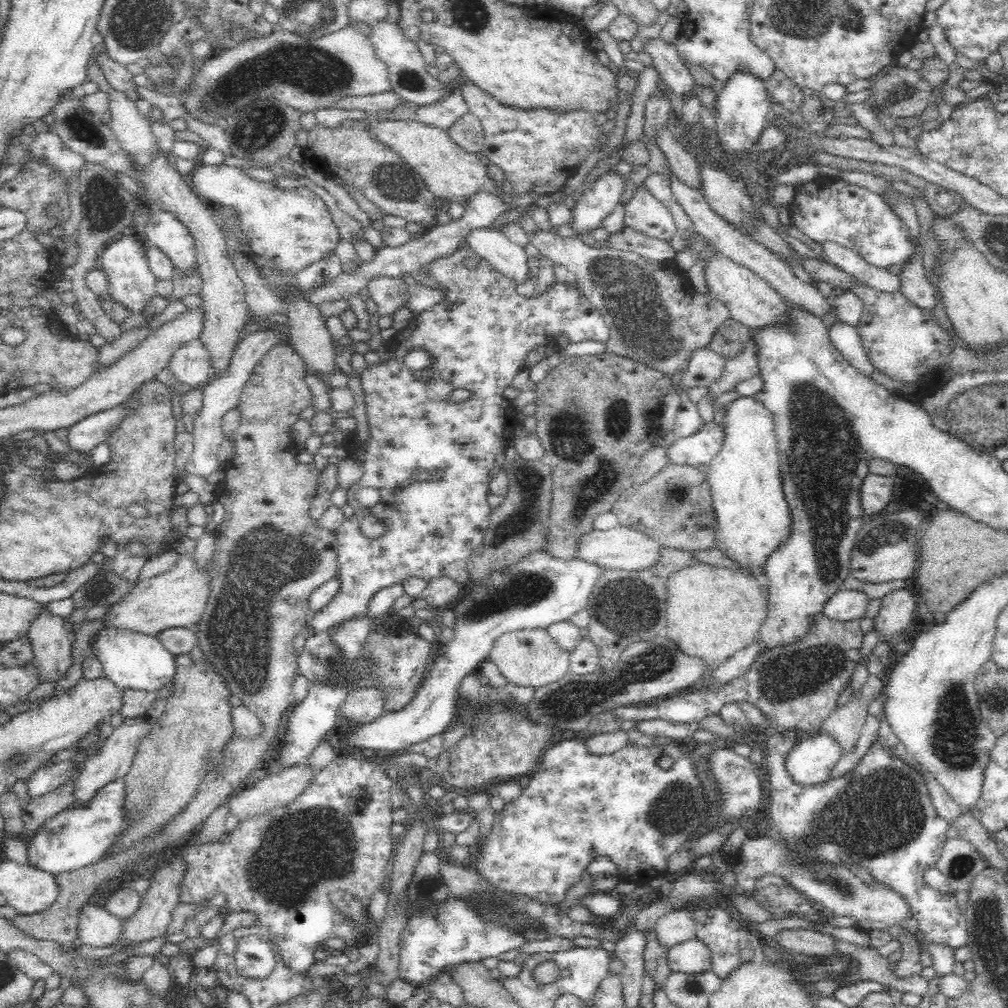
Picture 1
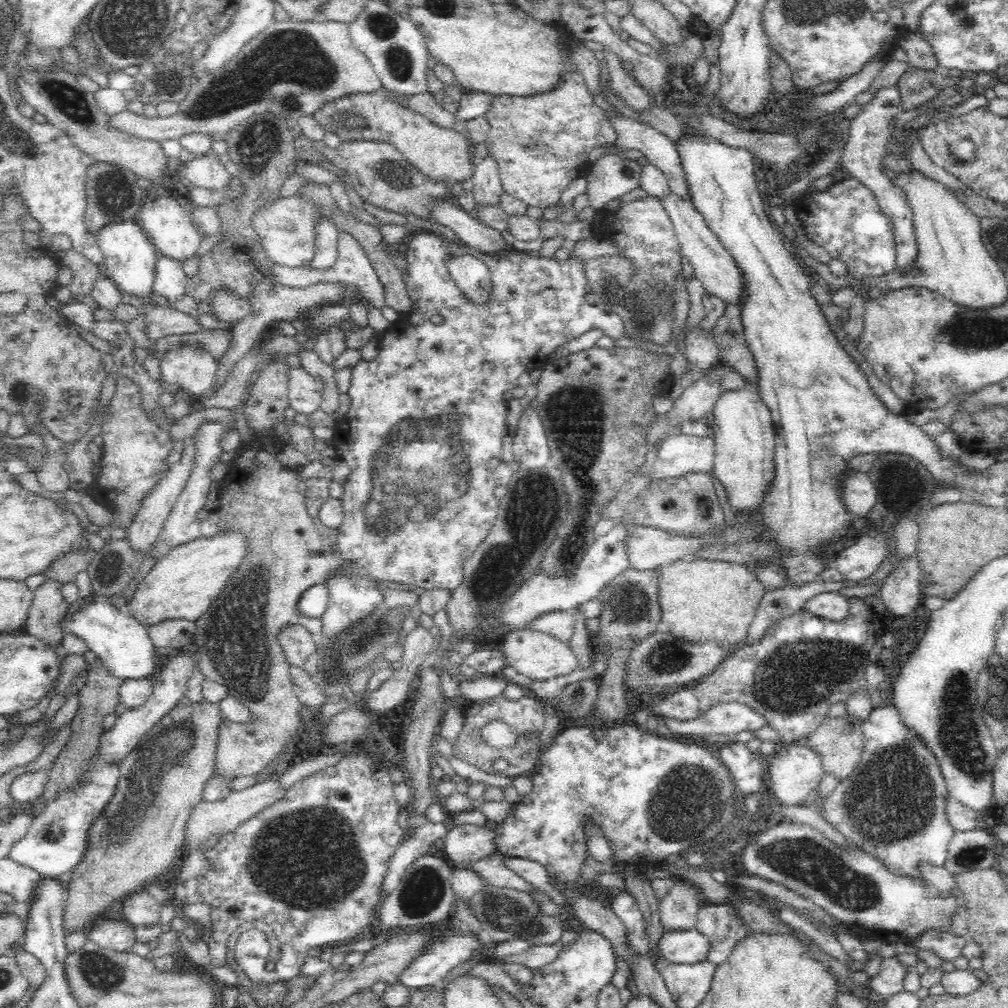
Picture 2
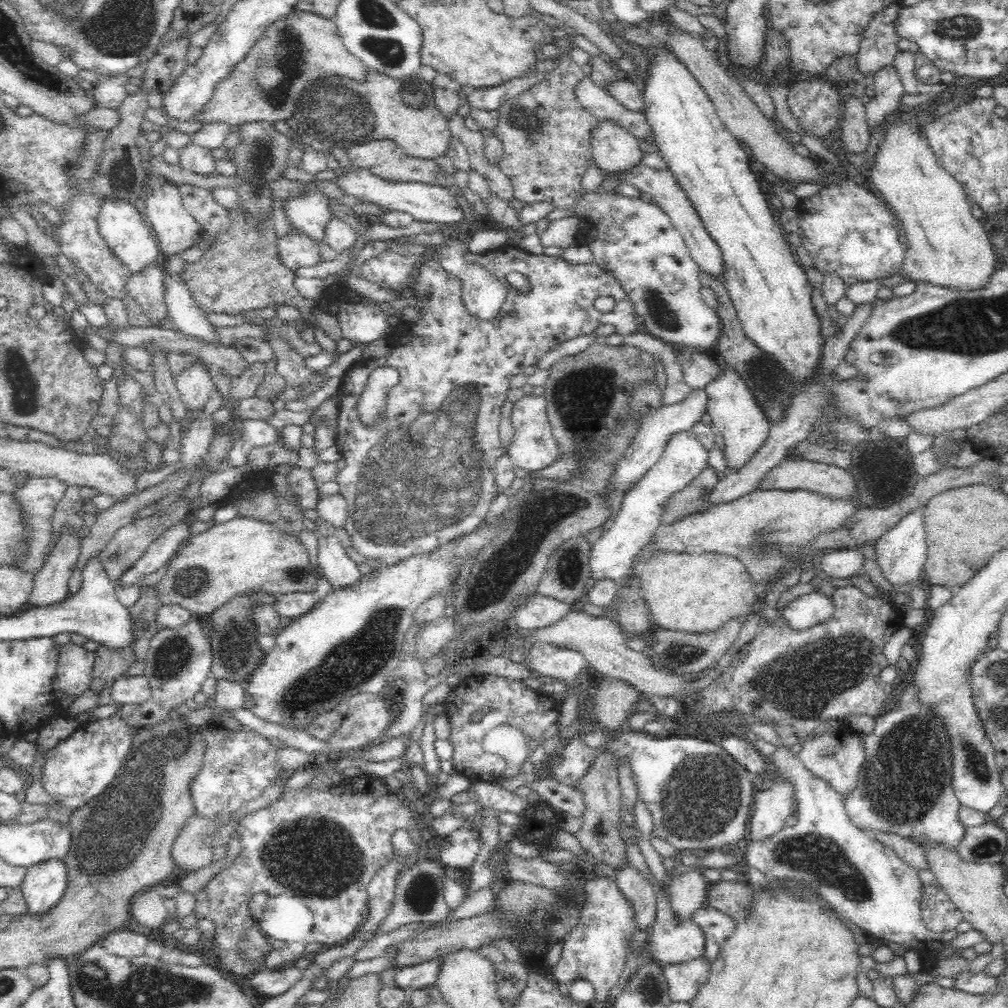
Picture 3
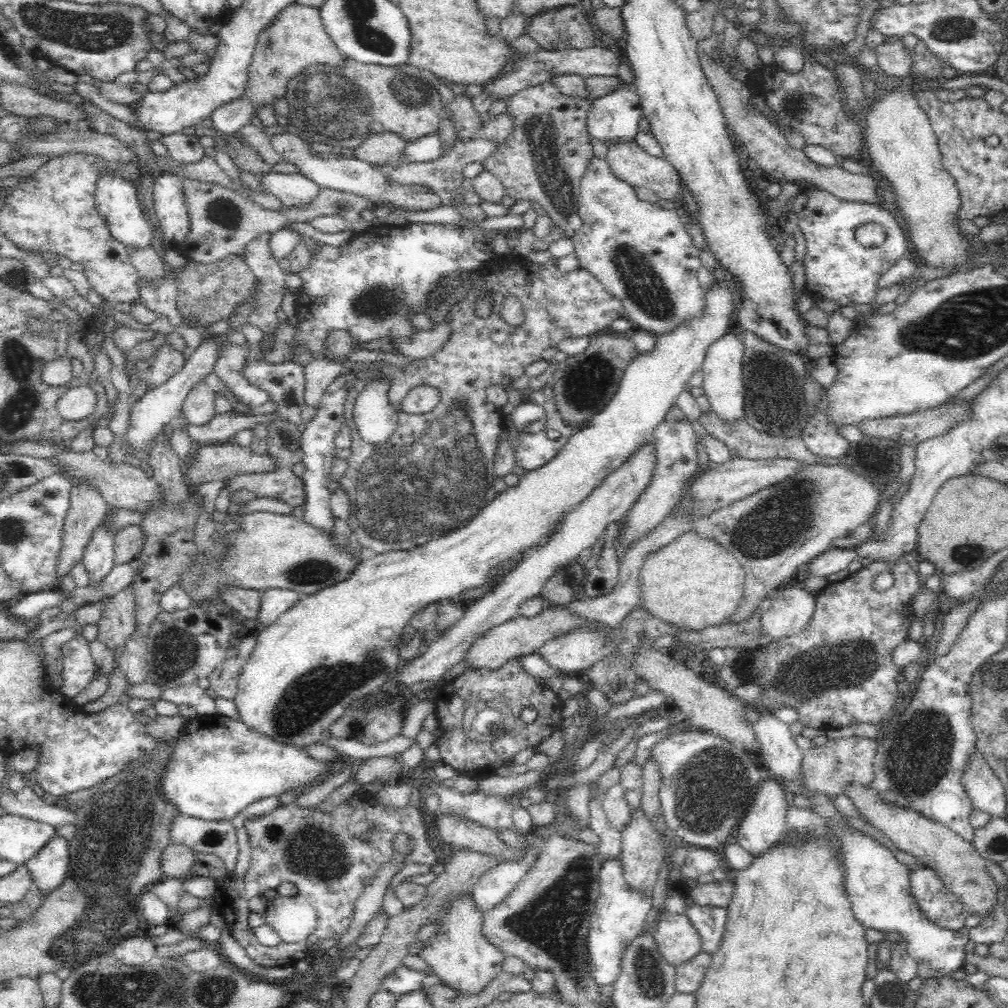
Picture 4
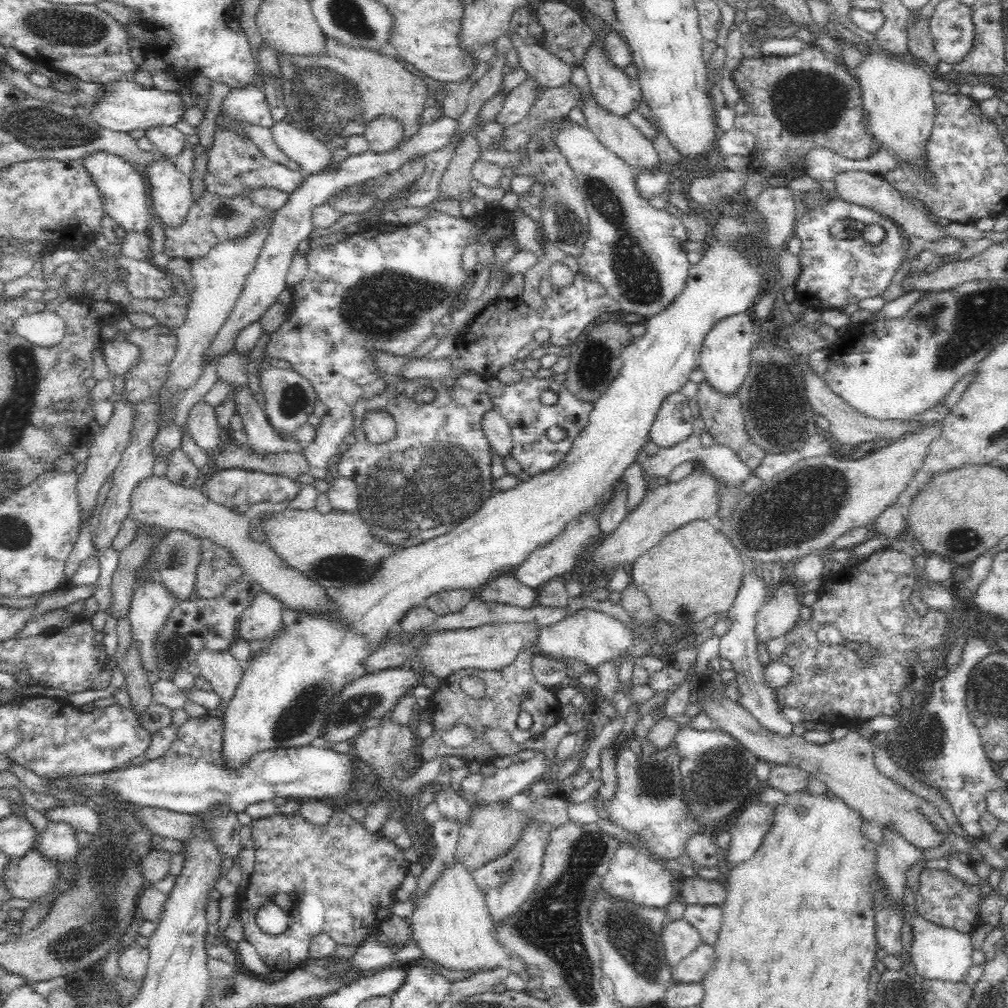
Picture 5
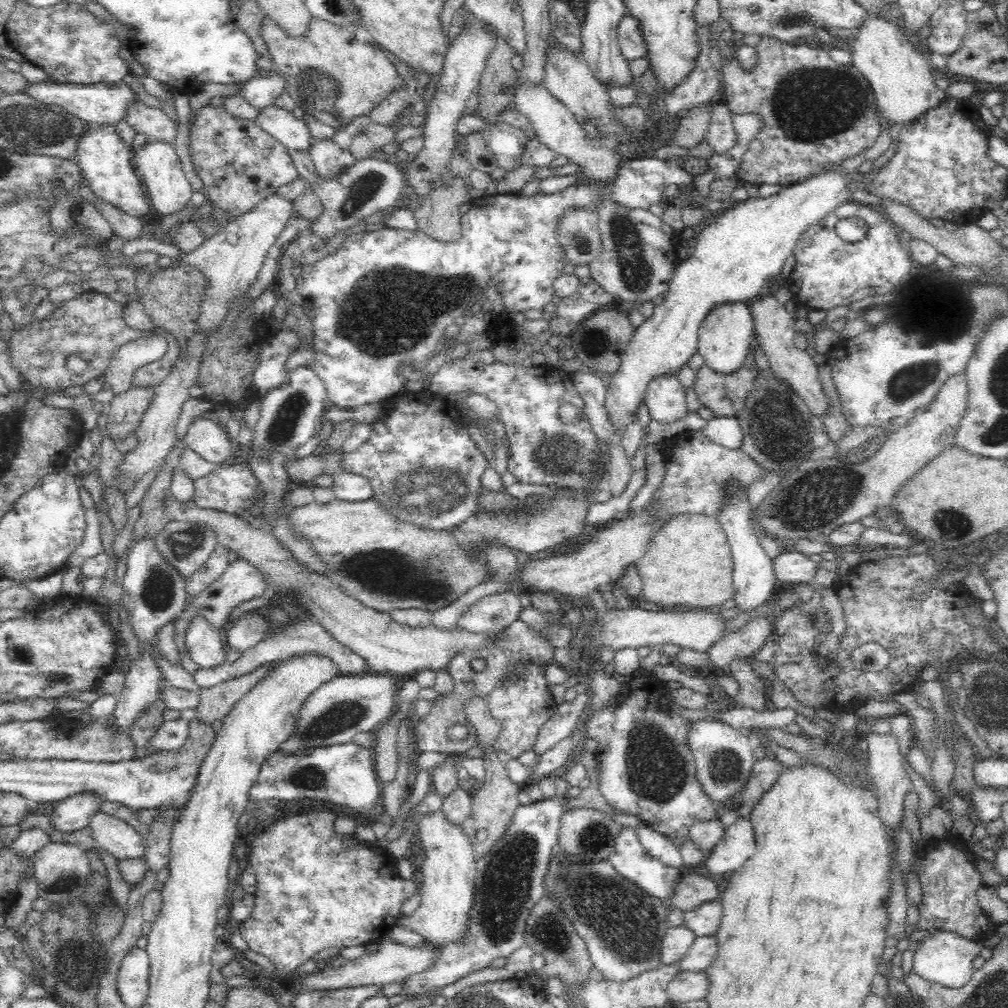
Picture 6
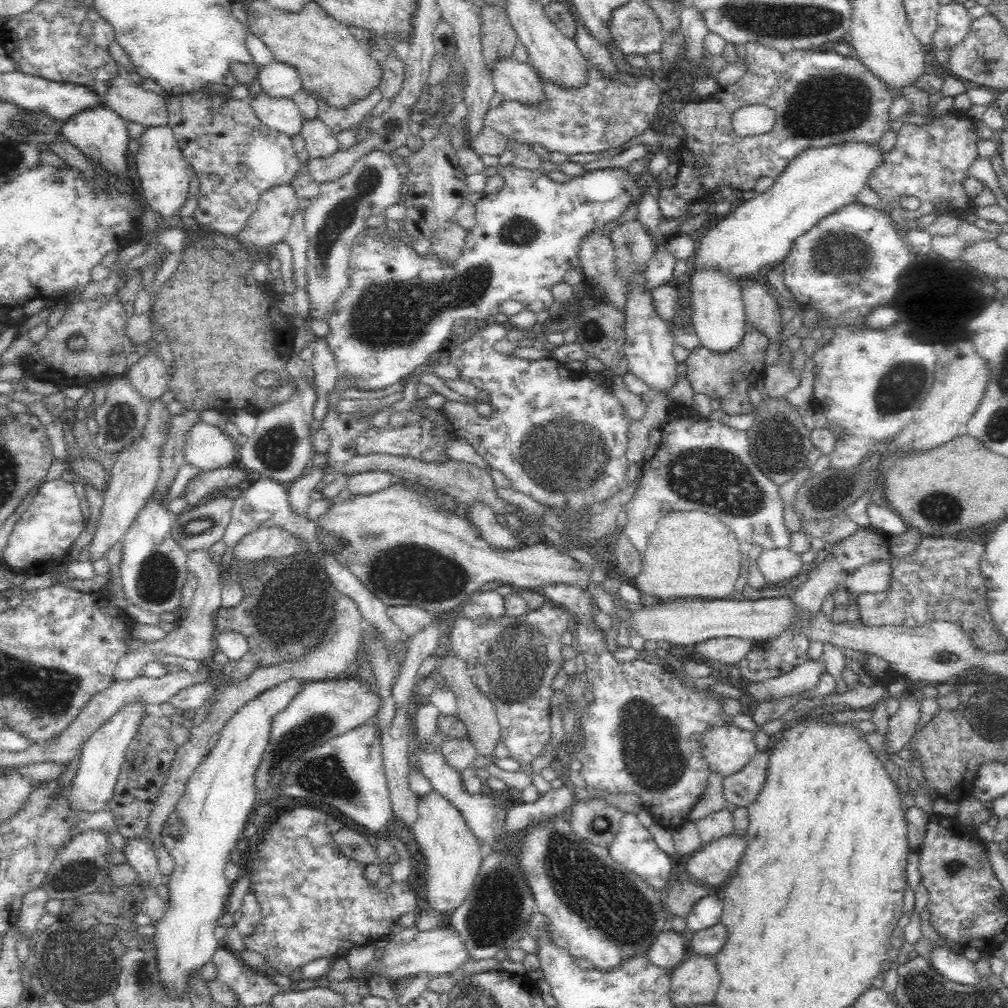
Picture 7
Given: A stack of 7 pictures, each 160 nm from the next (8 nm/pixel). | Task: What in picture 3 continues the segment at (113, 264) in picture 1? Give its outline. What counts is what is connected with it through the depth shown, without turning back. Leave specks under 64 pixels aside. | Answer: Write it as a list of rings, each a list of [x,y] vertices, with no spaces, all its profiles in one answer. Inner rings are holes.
[[[106,200],[101,203],[97,216],[97,229],[111,253],[129,272],[130,278],[146,272],[152,264],[157,262],[161,254],[158,242],[144,217],[131,204],[123,200]]]

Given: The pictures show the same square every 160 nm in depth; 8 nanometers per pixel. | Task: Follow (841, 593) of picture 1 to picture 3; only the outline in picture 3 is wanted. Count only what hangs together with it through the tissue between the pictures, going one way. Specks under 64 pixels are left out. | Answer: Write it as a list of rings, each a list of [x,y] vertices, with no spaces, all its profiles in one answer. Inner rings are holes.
[[[818,590],[798,596],[781,609],[784,619],[794,629],[806,629],[816,624],[824,624],[836,612],[834,599]]]

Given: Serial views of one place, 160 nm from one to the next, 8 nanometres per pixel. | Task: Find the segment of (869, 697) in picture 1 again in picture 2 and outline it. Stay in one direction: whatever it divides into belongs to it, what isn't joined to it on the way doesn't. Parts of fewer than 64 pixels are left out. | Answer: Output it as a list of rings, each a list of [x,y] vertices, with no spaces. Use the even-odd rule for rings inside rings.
[[[847,712],[844,716],[838,716],[838,718],[828,715],[818,728],[812,732],[812,734],[807,736],[808,745],[812,746],[812,749],[816,750],[816,753],[820,753],[820,755],[822,755],[822,767],[824,767],[824,772],[834,773],[834,775],[836,775],[840,780],[846,778],[852,772],[852,769],[857,765],[857,762],[860,760],[862,754],[862,722],[863,716],[853,713]]]

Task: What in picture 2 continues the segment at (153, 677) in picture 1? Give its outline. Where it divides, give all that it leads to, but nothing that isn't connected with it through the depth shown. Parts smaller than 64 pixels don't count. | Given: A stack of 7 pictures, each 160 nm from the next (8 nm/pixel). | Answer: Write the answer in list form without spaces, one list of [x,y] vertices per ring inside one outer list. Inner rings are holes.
[[[92,594],[86,602],[76,600],[68,608],[64,634],[72,632],[87,644],[97,657],[99,664],[114,678],[125,680],[151,679],[162,670],[164,660],[156,656],[156,645],[150,639],[147,627],[114,607],[108,596]]]

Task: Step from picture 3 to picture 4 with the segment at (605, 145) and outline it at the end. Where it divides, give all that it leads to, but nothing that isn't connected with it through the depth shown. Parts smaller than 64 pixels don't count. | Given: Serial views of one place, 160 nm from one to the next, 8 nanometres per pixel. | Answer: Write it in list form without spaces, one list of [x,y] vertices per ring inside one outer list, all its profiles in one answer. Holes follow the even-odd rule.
[[[622,82],[616,90],[589,100],[587,130],[602,144],[634,142],[643,116],[635,83]]]

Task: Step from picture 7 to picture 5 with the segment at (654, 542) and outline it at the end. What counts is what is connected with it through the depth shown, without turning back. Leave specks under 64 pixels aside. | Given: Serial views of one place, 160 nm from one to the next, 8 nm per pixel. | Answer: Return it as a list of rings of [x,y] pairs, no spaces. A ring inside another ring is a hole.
[[[697,519],[670,532],[654,548],[639,556],[630,565],[629,574],[633,583],[647,594],[652,611],[675,629],[680,629],[700,622],[711,614],[725,614],[729,610],[742,584],[744,564],[740,551],[716,525],[711,524],[711,520]]]

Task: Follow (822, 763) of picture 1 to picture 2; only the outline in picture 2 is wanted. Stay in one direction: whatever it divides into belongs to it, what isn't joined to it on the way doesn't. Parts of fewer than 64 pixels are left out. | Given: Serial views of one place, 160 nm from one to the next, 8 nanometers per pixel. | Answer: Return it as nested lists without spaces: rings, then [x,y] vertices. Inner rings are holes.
[[[784,743],[777,747],[776,753],[768,758],[767,762],[769,774],[771,777],[770,792],[776,793],[776,796],[784,805],[796,805],[799,802],[806,801],[812,796],[814,790],[818,788],[820,780],[822,780],[824,767],[822,767],[822,755],[816,753],[816,750],[812,749],[812,746],[806,744],[793,744]]]

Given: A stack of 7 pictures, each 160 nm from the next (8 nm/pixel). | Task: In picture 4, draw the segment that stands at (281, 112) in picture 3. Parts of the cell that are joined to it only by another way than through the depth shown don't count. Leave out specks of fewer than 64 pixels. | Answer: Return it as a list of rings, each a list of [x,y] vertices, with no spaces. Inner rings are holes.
[[[296,2],[288,4],[258,36],[249,67],[247,68],[246,98],[251,106],[272,104],[274,98],[284,96],[287,84],[302,68],[310,64],[327,64],[328,66],[342,67],[345,64],[343,54],[330,40],[322,21],[318,8],[304,6]]]

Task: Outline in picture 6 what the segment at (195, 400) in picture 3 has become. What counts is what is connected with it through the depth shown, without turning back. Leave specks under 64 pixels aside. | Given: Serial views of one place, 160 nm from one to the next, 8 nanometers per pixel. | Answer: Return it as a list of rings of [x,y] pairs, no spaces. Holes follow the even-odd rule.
[[[203,416],[194,419],[188,426],[185,444],[195,454],[216,466],[229,463],[236,448],[225,428]]]

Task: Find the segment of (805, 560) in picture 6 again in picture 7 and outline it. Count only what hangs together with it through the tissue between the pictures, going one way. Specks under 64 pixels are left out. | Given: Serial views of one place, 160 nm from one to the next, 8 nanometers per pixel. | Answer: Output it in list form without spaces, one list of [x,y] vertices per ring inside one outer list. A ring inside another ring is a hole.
[[[788,548],[762,549],[755,561],[765,582],[768,583],[791,581],[793,577],[807,568],[800,561],[799,553],[793,553]]]

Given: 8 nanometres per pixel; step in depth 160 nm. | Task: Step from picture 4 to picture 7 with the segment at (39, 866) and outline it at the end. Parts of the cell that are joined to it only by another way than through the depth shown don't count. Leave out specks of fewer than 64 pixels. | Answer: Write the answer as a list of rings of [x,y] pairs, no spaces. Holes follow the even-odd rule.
[[[132,703],[114,713],[85,742],[81,752],[79,767],[69,793],[70,806],[79,814],[90,814],[102,810],[102,807],[112,798],[114,786],[120,774],[120,766],[124,762],[124,752],[137,733],[141,718],[146,714],[146,703]]]

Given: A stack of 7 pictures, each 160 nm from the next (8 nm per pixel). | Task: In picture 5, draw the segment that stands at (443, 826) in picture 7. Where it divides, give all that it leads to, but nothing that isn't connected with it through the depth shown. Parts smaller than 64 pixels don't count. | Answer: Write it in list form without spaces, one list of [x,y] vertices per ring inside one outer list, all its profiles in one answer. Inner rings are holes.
[[[454,860],[442,875],[428,888],[417,902],[412,915],[406,917],[413,940],[420,947],[424,958],[450,970],[484,970],[493,972],[500,967],[512,973],[526,968],[526,964],[512,956],[492,934],[494,928],[485,897],[475,884],[472,873]]]

